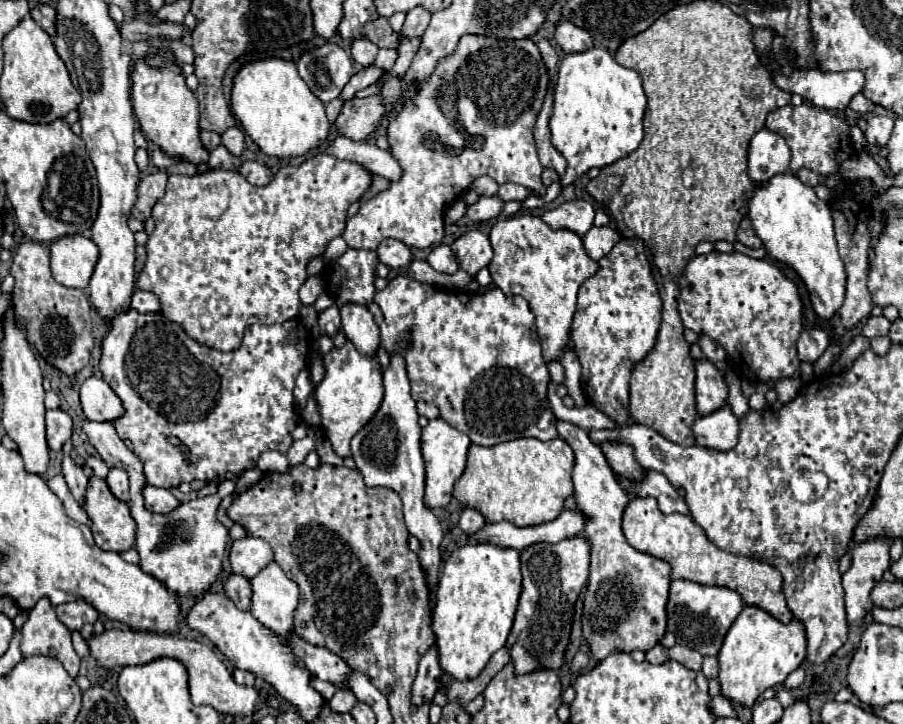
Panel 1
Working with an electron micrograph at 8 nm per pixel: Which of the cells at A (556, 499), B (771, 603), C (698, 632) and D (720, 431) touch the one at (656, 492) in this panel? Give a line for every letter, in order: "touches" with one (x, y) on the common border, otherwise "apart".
A: apart
B: touches (658, 506)
C: apart
D: apart

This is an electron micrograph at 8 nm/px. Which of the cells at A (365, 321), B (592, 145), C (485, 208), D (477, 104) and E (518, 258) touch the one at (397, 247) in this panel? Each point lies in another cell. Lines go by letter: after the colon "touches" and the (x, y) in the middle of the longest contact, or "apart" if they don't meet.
A: apart
B: apart
C: apart
D: touches (394, 239)
E: apart

